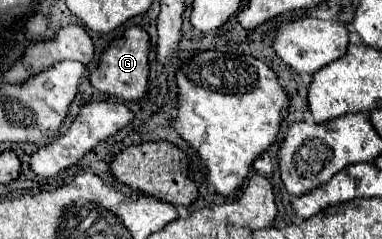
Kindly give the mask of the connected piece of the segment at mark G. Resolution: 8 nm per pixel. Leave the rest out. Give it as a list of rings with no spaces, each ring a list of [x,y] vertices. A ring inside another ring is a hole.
[[[140,27],[126,29],[124,37],[102,53],[98,69],[90,75],[92,85],[98,91],[106,93],[108,97],[116,97],[122,101],[140,101],[148,93],[148,75],[150,75],[148,53],[150,53],[150,35]]]

